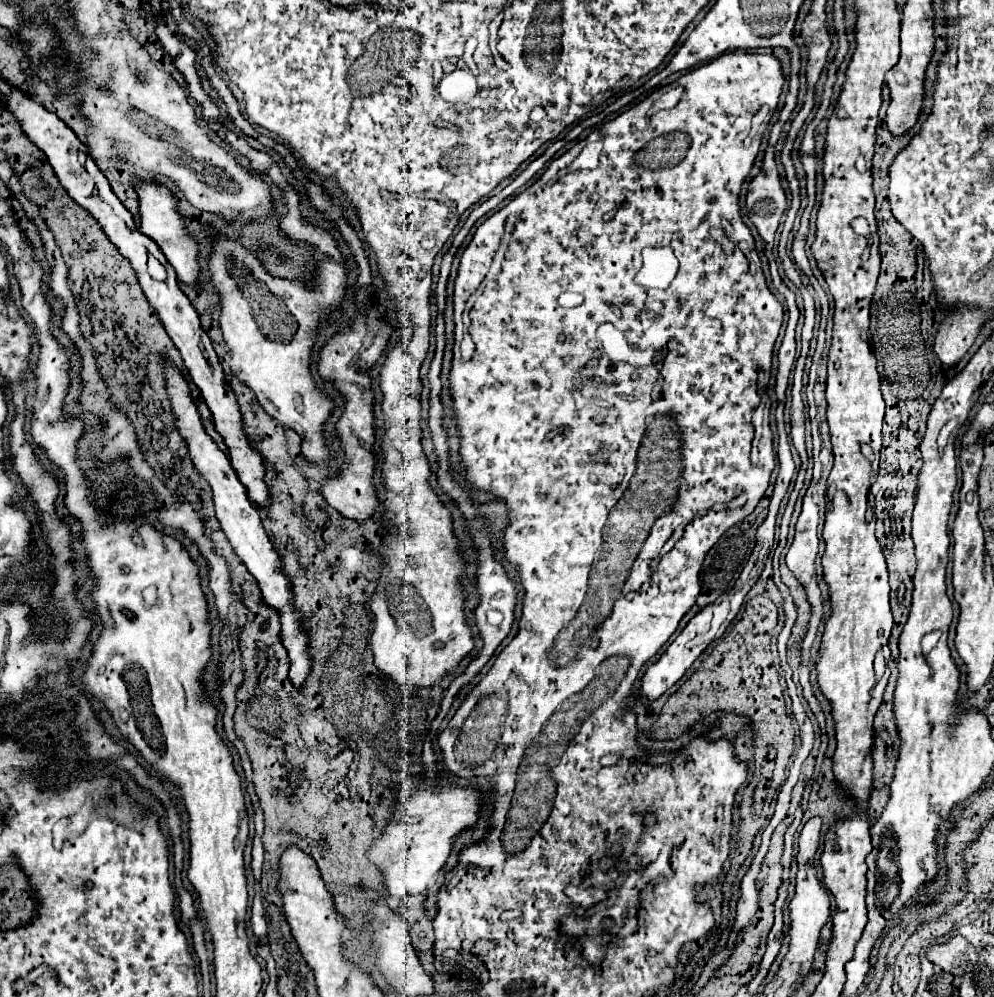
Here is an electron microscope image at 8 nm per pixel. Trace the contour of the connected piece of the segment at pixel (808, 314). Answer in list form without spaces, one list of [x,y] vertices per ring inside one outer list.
[[[800,288],[802,290],[802,298],[804,298],[804,326],[802,326],[802,356],[800,356],[800,360],[804,360],[804,356],[806,356],[806,350],[808,350],[808,344],[810,344],[810,340],[812,340],[812,328],[814,328],[814,300],[812,300],[812,296],[804,290],[804,288]]]

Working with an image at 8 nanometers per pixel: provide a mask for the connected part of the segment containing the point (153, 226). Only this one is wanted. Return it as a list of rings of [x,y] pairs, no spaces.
[[[156,182],[138,184],[136,192],[140,198],[140,216],[142,216],[140,230],[142,230],[142,234],[146,234],[148,238],[152,238],[158,244],[158,248],[164,252],[166,260],[174,268],[178,280],[182,280],[186,284],[194,284],[194,280],[198,276],[198,246],[190,236],[186,236],[184,220],[176,210],[176,198],[170,194],[168,188],[160,186]]]

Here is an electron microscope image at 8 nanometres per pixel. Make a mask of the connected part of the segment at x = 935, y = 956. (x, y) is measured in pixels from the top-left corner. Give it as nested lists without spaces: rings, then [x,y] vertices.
[[[952,936],[946,944],[932,946],[926,952],[926,958],[936,964],[940,970],[950,974],[968,974],[978,964],[978,952],[976,948],[966,942],[962,936]]]

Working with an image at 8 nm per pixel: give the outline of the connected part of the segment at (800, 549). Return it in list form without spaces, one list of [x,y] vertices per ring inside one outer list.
[[[798,518],[794,542],[786,554],[786,564],[798,582],[806,588],[808,600],[812,606],[822,606],[822,592],[816,580],[816,554],[818,554],[818,536],[816,536],[818,518]]]

